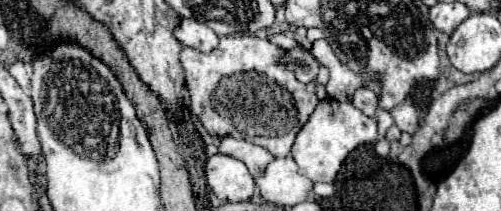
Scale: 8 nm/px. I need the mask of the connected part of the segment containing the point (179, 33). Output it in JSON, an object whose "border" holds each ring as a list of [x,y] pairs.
{"border":[[[181,17],[179,25],[175,27],[175,37],[179,39],[181,45],[193,47],[203,53],[213,51],[219,43],[219,37],[213,29],[209,29],[207,25],[199,23],[195,19],[185,19],[185,17]]]}

